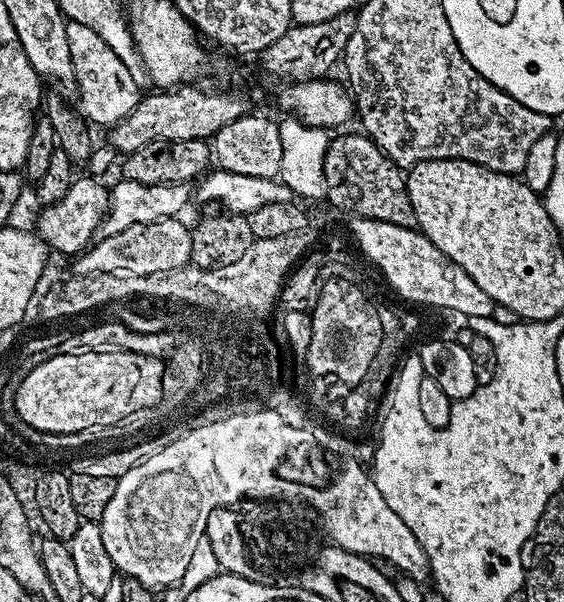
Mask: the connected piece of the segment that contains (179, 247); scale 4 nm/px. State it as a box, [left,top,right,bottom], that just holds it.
[72,218,193,277]

